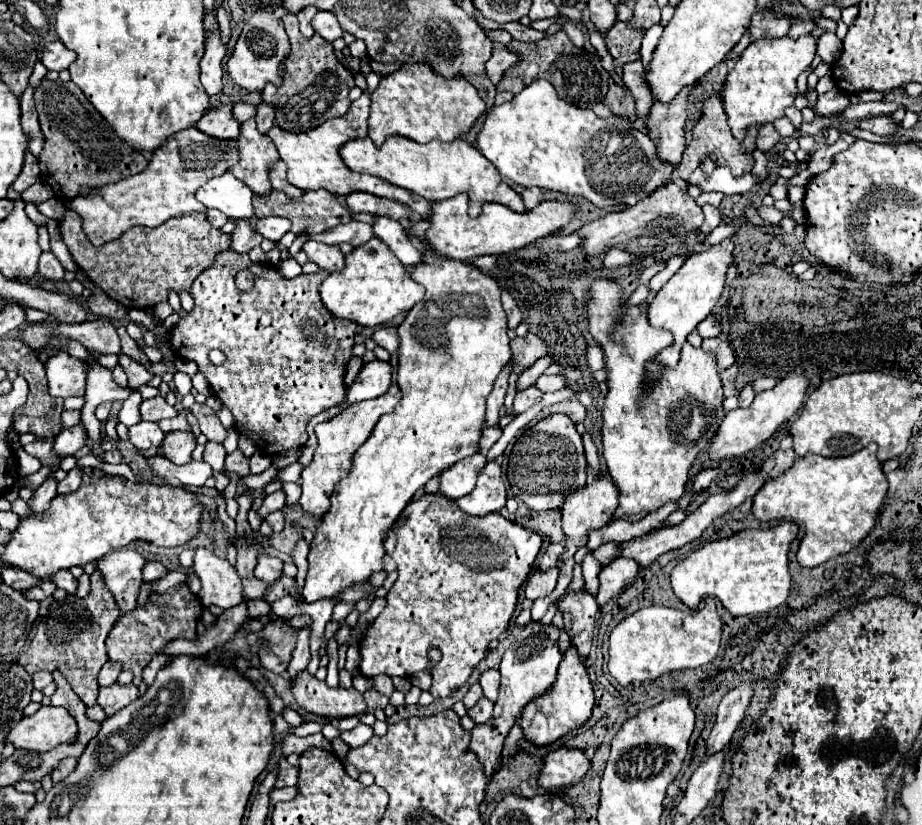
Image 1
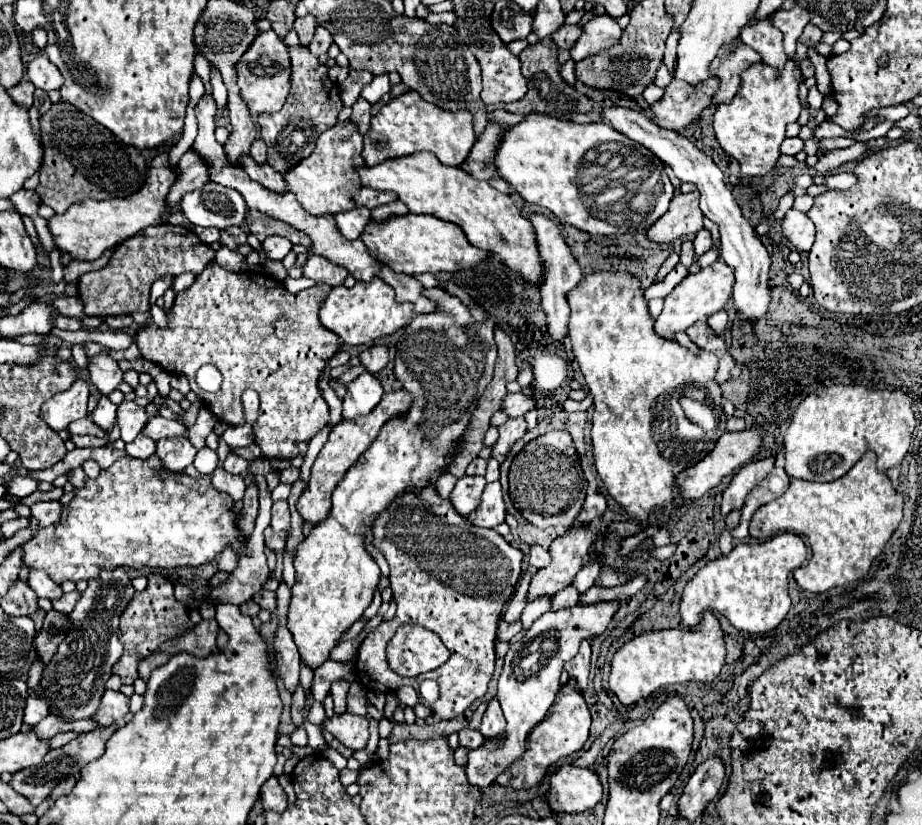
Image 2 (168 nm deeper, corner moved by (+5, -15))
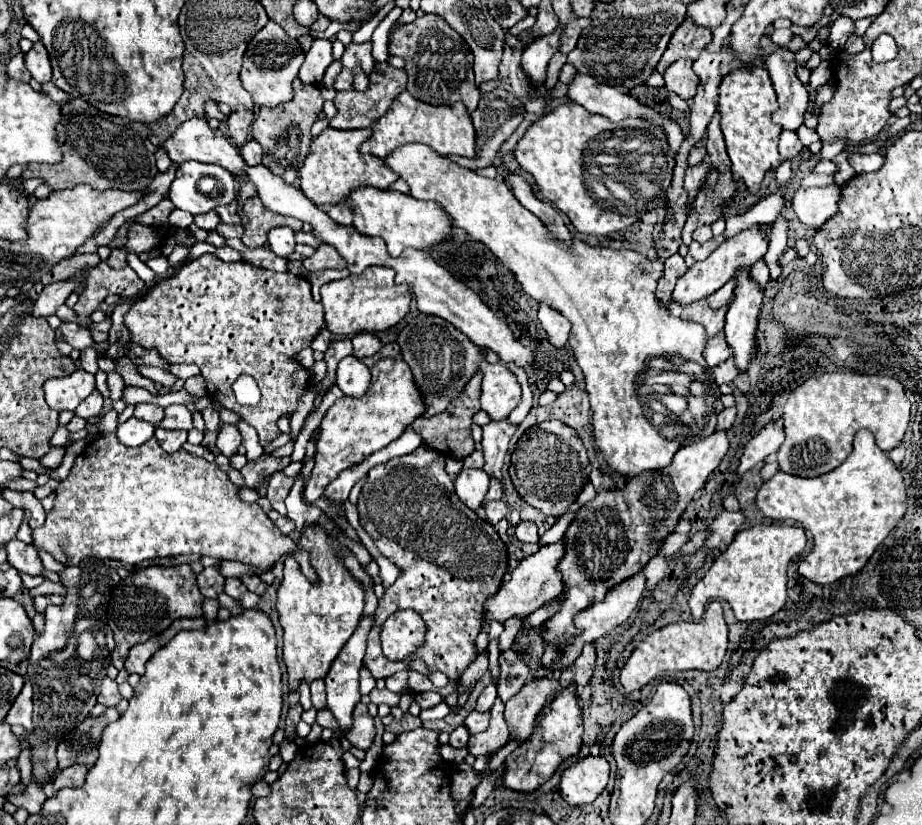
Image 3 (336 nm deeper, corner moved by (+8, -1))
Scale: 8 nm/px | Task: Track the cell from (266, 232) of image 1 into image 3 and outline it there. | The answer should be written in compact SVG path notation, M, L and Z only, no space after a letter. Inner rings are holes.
M275 227L267 233L269 237L269 245L271 251L277 253L279 257L289 257L293 253L295 247L295 237L293 237L293 229L291 227Z

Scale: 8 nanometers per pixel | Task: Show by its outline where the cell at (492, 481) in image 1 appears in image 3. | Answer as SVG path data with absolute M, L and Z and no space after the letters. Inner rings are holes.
M499 499L499 501L487 501L485 505L483 505L483 509L485 509L485 515L487 515L487 521L491 523L491 525L497 525L497 521L501 521L505 515L507 515L507 511L509 511L509 507Z

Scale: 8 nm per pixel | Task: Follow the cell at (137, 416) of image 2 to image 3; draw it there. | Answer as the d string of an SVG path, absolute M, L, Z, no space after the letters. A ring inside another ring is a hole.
M137 403L135 405L135 413L133 417L137 419L143 419L147 423L153 423L157 425L161 419L163 419L163 409L159 405L145 405L145 403Z

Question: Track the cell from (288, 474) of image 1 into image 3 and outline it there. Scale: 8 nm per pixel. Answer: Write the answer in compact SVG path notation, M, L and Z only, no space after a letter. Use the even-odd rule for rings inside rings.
M349 355L337 365L337 385L347 397L363 397L371 385L371 371L361 359Z

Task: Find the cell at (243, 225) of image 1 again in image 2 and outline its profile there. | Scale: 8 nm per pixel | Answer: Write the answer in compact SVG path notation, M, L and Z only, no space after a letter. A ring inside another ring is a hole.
M226 227L226 229L222 229L220 243L224 243L226 247L230 247L232 251L236 251L238 245L246 243L246 231L242 227Z

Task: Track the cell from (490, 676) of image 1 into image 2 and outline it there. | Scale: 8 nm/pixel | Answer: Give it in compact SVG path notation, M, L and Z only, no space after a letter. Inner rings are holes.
M496 699L488 701L488 709L484 713L484 719L482 719L482 725L478 731L484 735L484 739L490 739L490 737L498 735L504 727L506 727L506 721L504 721L504 715L502 715L498 701Z

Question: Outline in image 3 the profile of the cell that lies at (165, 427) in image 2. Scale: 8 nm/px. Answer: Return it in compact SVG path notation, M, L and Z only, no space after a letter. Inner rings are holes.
M169 405L165 409L165 417L161 419L159 427L163 429L193 429L193 423L191 423L191 411L185 407L185 405Z

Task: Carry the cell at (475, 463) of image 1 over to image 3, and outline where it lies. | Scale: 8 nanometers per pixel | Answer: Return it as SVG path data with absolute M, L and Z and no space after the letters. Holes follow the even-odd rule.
M461 469L455 477L455 493L473 511L477 511L489 489L489 475L483 469Z

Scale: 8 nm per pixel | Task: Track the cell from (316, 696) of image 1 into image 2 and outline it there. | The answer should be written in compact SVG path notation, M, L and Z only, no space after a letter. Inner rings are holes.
M354 713L334 715L326 719L324 729L328 729L342 745L350 747L352 751L362 751L368 743L368 719Z

